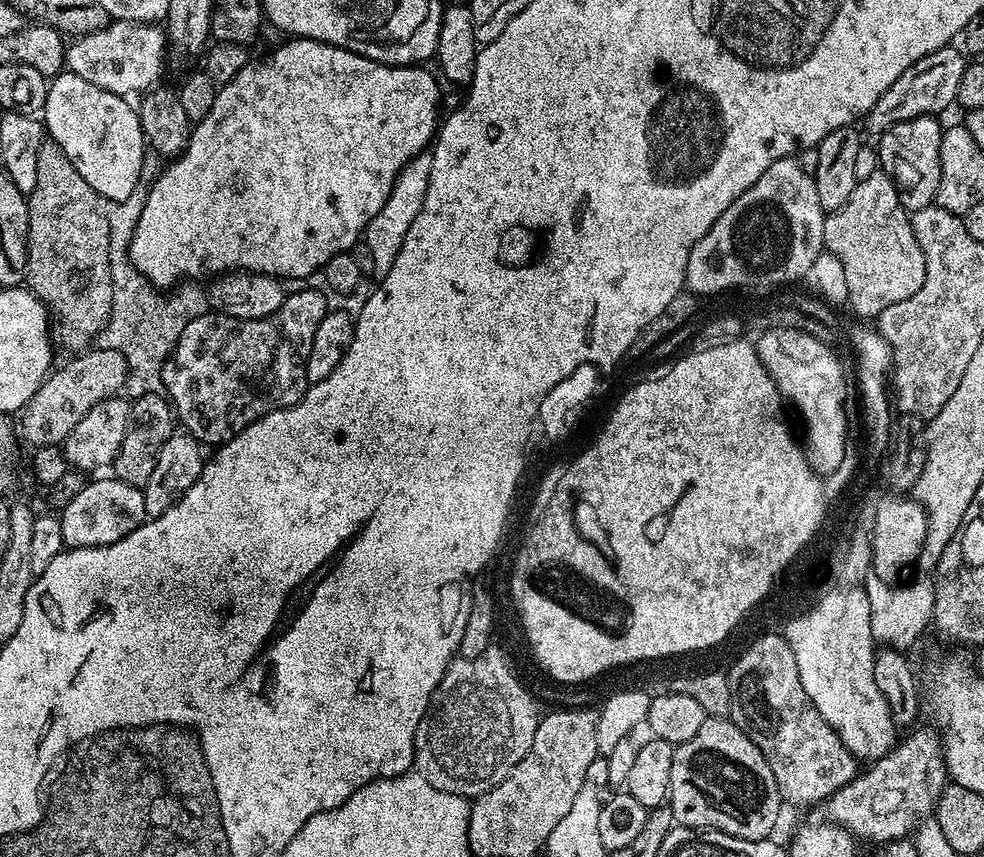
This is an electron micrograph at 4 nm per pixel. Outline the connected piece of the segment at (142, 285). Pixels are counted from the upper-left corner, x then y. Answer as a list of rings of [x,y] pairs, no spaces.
[[[110,244],[110,274],[111,274],[111,314],[108,321],[103,326],[103,330],[99,332],[96,344],[97,347],[108,350],[116,350],[122,354],[127,360],[130,373],[124,387],[125,395],[129,399],[145,397],[146,394],[152,394],[163,391],[163,380],[161,378],[161,370],[164,368],[168,357],[172,355],[176,348],[178,338],[181,337],[182,330],[185,329],[191,317],[203,316],[209,309],[210,301],[207,293],[202,289],[194,289],[192,292],[188,288],[178,291],[174,300],[166,300],[148,279],[139,273],[137,267],[129,258],[129,246],[126,244]]]

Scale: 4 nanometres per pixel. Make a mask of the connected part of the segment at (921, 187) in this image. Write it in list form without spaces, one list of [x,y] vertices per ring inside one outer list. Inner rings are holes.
[[[919,116],[906,122],[898,122],[885,132],[879,133],[879,163],[890,173],[900,189],[900,201],[909,210],[927,208],[936,199],[940,181],[940,147],[942,146],[942,124],[936,116]]]

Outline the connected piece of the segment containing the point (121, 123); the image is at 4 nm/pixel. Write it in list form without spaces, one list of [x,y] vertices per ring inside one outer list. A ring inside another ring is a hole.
[[[64,70],[51,81],[42,123],[52,141],[66,150],[66,158],[74,162],[78,174],[82,174],[101,197],[115,197],[119,188],[128,190],[135,185],[132,183],[136,180],[136,168],[138,172],[142,160],[140,118],[124,103],[123,96],[102,90]]]

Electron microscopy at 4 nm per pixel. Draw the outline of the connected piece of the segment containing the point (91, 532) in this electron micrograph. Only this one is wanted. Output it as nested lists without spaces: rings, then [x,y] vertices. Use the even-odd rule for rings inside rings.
[[[114,476],[94,480],[96,479],[89,481],[60,512],[65,547],[95,548],[98,545],[113,544],[120,541],[126,534],[132,533],[147,519],[145,498],[141,489],[131,487]]]

